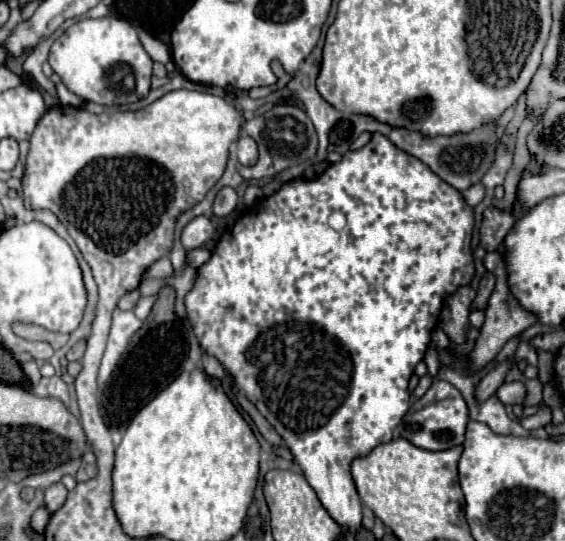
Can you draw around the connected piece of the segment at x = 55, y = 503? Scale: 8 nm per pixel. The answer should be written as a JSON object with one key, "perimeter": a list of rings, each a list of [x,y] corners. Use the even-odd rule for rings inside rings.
{"perimeter":[[[52,484],[46,492],[44,492],[44,506],[50,510],[50,514],[54,514],[66,500],[68,490],[64,488],[64,484]]]}

